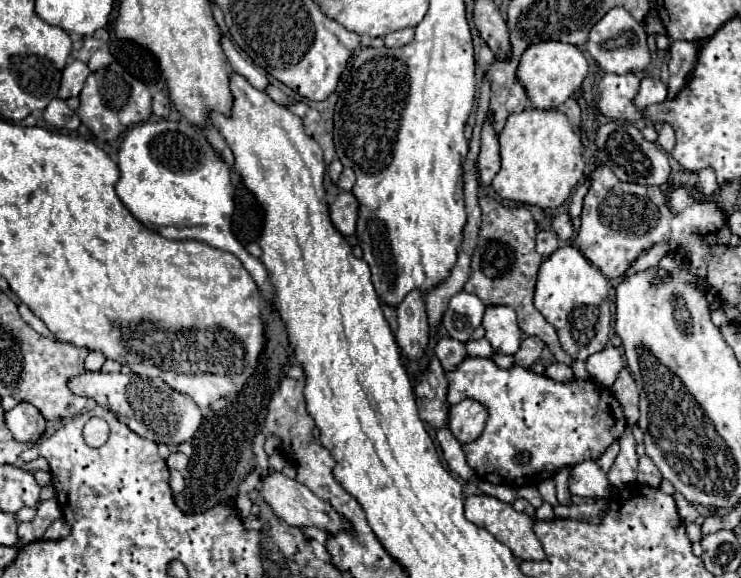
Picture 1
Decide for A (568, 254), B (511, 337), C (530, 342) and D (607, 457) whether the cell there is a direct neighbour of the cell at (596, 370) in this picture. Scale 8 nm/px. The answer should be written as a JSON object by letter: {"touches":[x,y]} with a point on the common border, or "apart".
{"A":{"touches":[596,352]},"B":"apart","C":"apart","D":"apart"}

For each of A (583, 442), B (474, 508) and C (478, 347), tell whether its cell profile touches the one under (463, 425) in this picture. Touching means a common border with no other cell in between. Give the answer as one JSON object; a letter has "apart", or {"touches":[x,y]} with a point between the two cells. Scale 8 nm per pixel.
{"A":{"touches":[486,416]},"B":"apart","C":"apart"}

